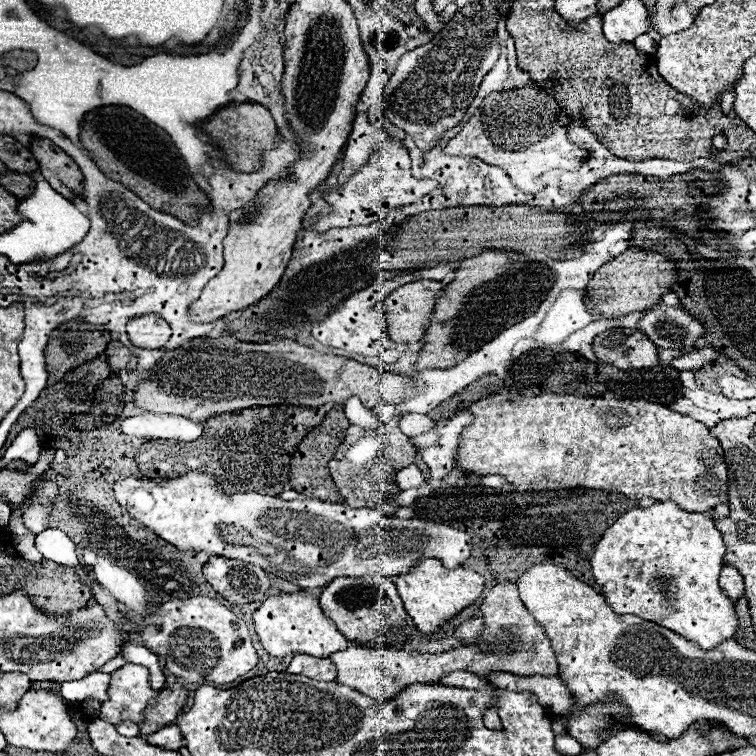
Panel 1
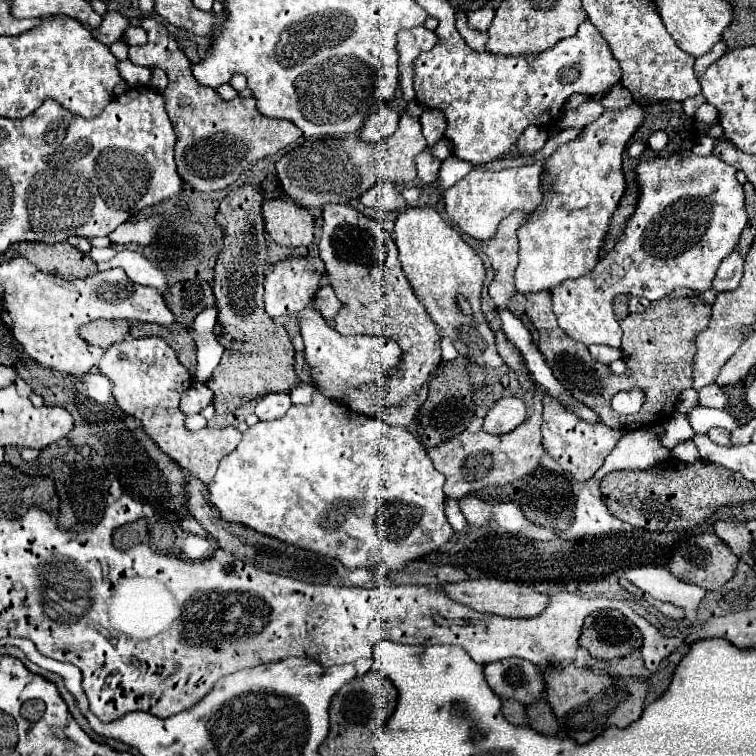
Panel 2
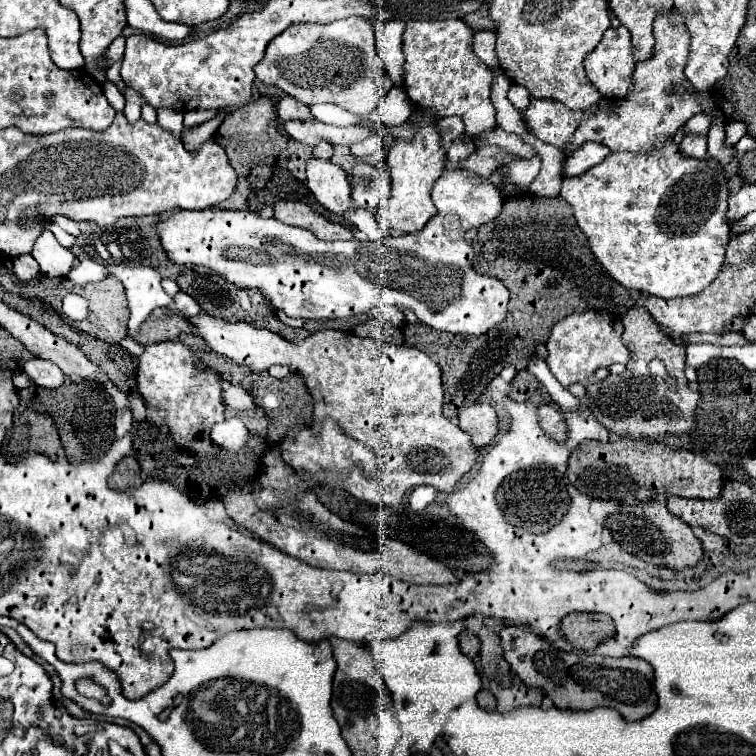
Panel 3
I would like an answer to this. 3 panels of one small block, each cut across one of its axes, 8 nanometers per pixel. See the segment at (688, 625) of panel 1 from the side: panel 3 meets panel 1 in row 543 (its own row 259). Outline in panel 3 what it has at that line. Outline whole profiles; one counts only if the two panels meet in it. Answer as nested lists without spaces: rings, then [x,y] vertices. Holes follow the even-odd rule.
[[[670,140],[666,142],[660,150],[656,152],[648,152],[648,154],[630,154],[630,152],[610,152],[602,164],[592,166],[590,170],[586,170],[582,176],[564,176],[562,182],[562,192],[560,196],[572,204],[574,208],[574,216],[578,226],[582,228],[582,232],[588,236],[590,240],[590,248],[594,252],[594,256],[600,260],[600,264],[610,272],[610,276],[614,280],[618,280],[620,284],[624,284],[626,288],[634,288],[646,294],[654,294],[660,298],[678,298],[678,296],[692,296],[702,292],[720,272],[722,264],[724,264],[724,250],[726,244],[730,240],[730,226],[726,220],[726,208],[728,208],[728,186],[726,186],[726,176],[722,174],[718,164],[710,164],[708,160],[692,160],[686,158],[678,152],[678,146]]]

